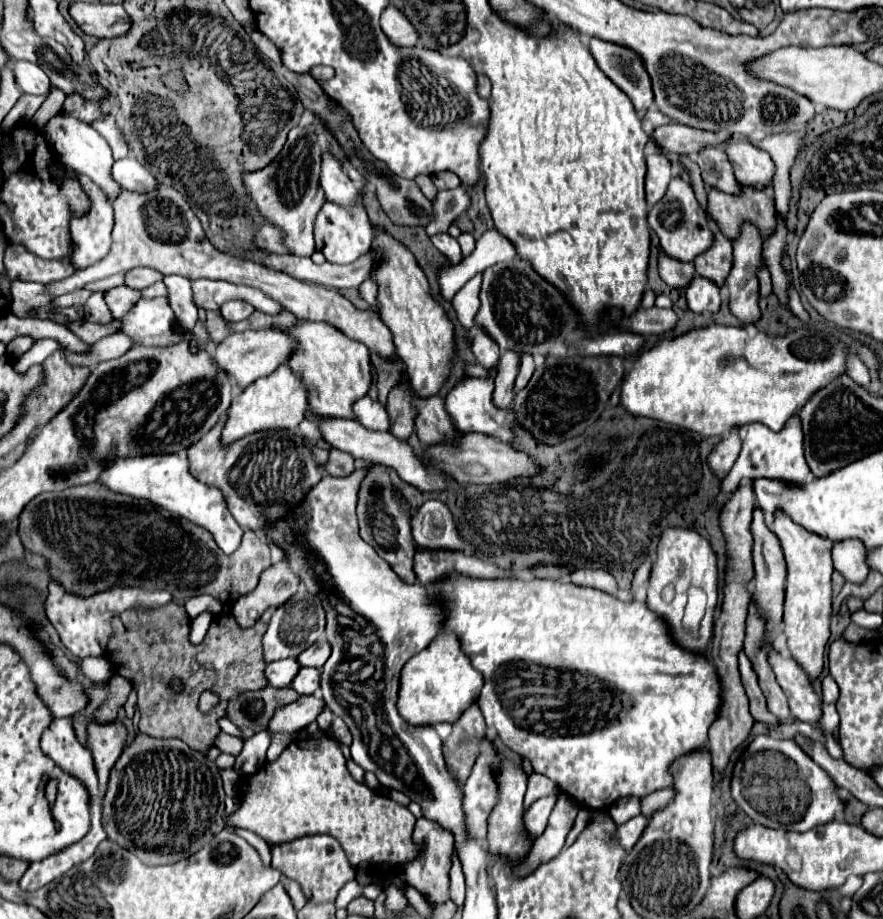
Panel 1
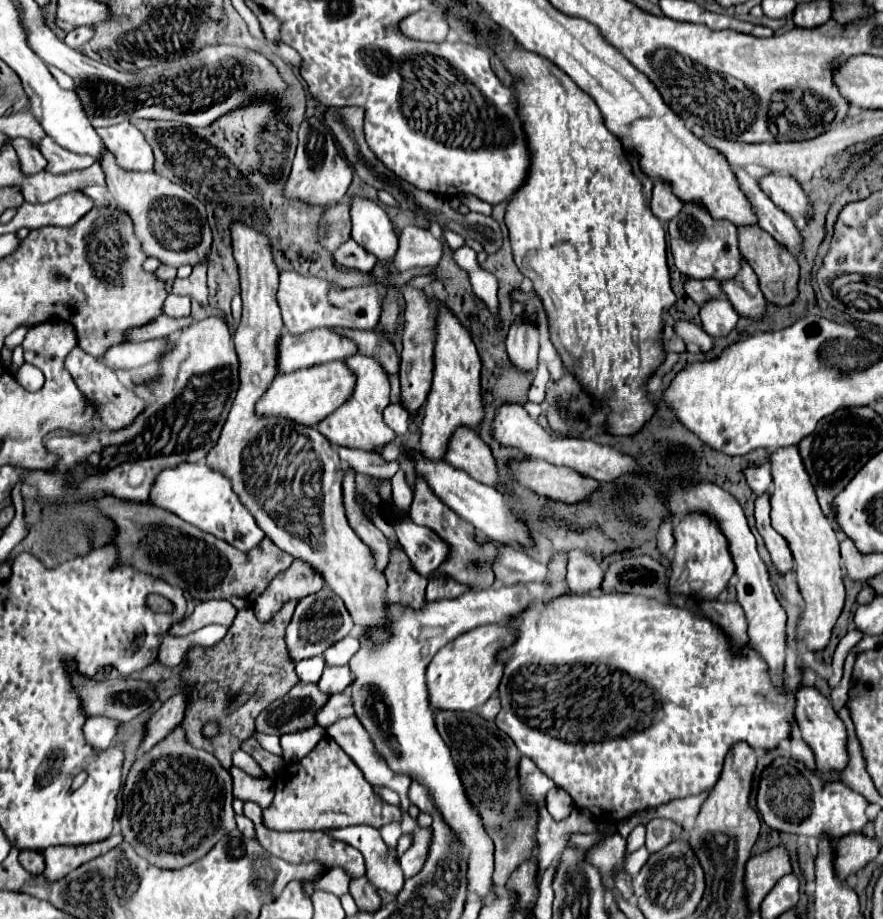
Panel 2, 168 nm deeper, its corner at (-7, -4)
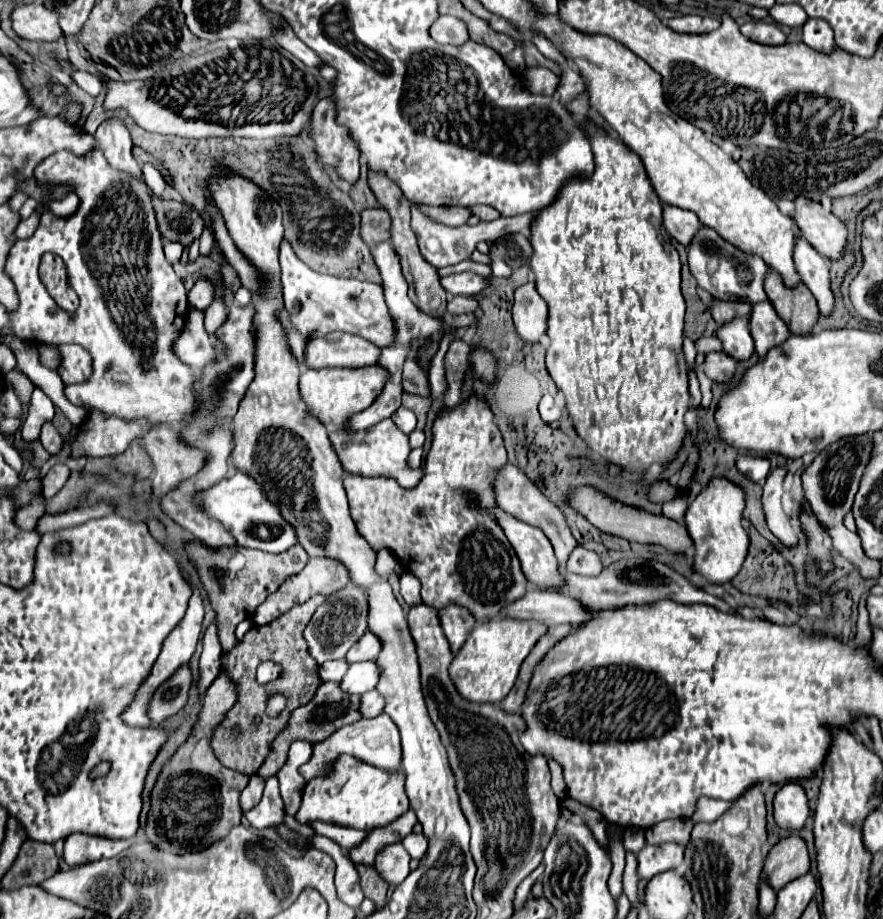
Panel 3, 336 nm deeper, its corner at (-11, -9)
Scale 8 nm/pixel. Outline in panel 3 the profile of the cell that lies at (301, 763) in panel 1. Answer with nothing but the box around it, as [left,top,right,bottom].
[296,755,408,831]

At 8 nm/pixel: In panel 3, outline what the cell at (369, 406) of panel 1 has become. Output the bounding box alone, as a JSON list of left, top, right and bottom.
[392,407,416,433]

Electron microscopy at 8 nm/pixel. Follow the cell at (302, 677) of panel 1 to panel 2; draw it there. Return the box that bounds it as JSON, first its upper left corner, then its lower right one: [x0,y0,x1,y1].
[318,666,352,694]

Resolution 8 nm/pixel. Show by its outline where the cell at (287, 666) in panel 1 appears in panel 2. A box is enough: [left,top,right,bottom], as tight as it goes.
[296,656,326,682]

